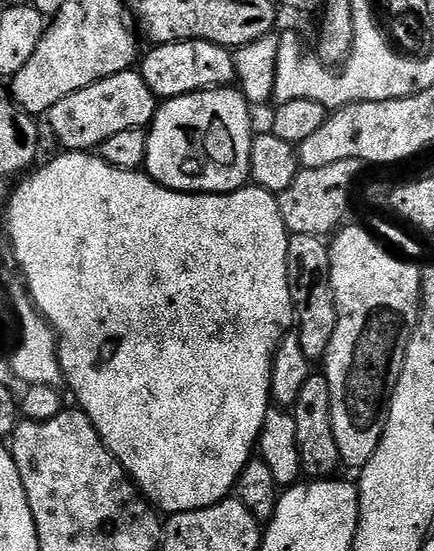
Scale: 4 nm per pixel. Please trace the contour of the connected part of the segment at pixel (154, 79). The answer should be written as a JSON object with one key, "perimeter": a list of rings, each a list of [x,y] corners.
{"perimeter":[[[171,41],[156,45],[143,54],[138,65],[146,87],[150,87],[157,99],[181,97],[187,93],[198,93],[201,89],[228,87],[236,81],[236,63],[233,50],[227,45],[215,45],[209,41]]]}

